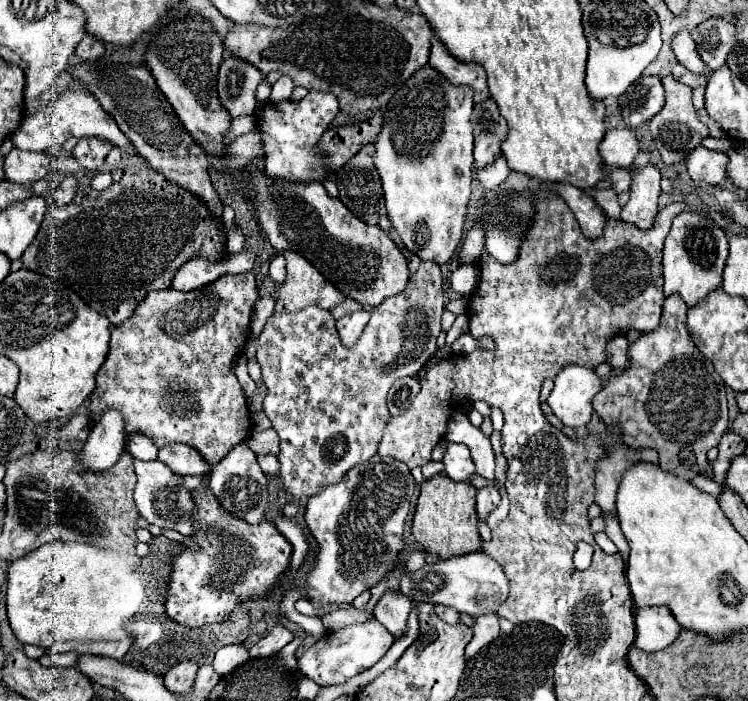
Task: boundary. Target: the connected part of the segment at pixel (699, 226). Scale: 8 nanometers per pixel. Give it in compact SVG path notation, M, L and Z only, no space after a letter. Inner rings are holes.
M684 210L672 220L672 228L662 248L662 266L664 266L664 294L670 296L678 292L688 306L694 306L706 298L712 290L722 284L722 270L728 256L728 238L720 226L714 224L712 218L706 218L698 212ZM718 258L722 258L720 270L716 268Z

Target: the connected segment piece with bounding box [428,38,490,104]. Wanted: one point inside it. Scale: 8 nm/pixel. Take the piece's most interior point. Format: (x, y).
(456, 72)

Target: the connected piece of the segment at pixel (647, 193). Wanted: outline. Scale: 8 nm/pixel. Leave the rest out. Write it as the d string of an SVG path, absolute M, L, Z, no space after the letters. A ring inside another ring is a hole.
M648 164L642 170L632 170L630 200L622 208L622 220L632 222L640 230L650 230L658 212L660 196L660 172L656 166Z

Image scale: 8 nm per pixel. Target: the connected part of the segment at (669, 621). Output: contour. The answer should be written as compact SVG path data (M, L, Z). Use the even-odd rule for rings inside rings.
M666 606L638 608L634 618L636 618L634 646L644 652L664 650L676 640L680 632L680 624L674 620L672 612Z

